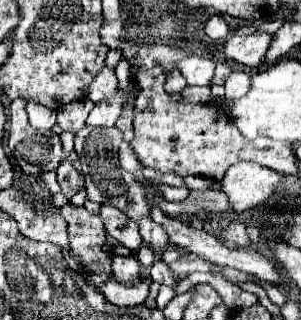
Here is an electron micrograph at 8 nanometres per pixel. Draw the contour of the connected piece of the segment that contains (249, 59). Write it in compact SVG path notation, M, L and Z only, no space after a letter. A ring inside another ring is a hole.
M249 34L249 36L233 36L223 44L225 60L239 62L243 66L259 66L269 44L271 34Z

